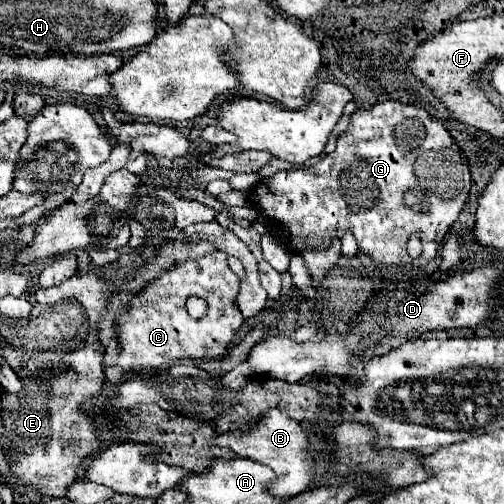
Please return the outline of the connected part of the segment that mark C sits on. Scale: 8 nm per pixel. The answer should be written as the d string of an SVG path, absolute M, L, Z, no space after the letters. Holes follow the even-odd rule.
M219 252L197 260L185 260L173 264L159 278L151 280L117 318L117 342L119 354L117 364L105 366L105 380L109 384L121 384L129 372L159 370L179 360L207 362L223 358L229 350L229 342L243 324L243 314L237 306L239 280L229 266L219 268ZM199 296L207 300L209 312L201 320L189 318L185 312L185 300Z

